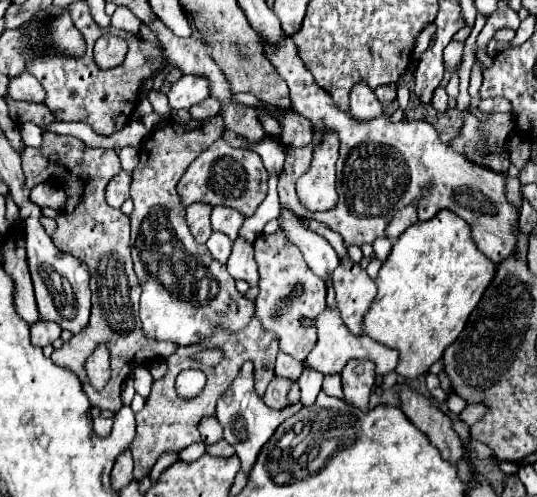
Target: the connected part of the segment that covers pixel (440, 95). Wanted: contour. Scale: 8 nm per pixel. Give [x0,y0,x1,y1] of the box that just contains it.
[430,86,448,112]

